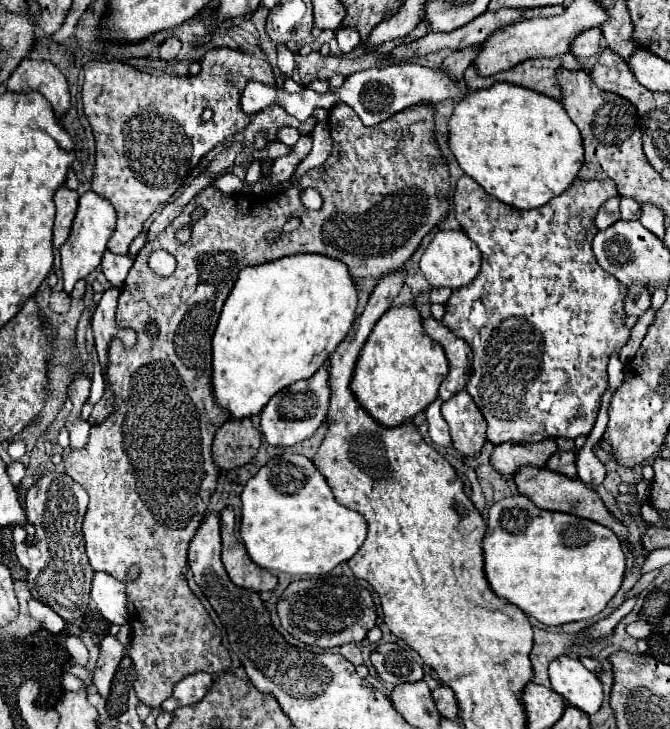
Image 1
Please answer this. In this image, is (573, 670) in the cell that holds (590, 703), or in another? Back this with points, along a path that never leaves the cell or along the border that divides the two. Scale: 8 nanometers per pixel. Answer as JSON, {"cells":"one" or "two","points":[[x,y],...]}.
{"cells":"one","points":[[584,686]]}

